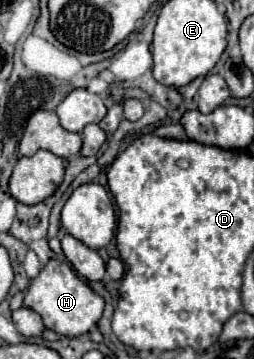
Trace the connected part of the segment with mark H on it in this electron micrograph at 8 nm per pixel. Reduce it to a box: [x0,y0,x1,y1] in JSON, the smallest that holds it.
[23,259,105,337]

